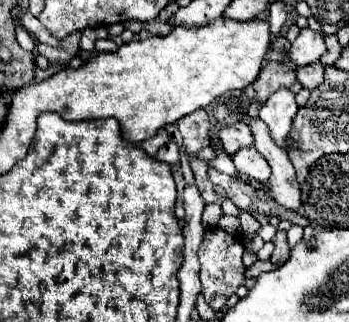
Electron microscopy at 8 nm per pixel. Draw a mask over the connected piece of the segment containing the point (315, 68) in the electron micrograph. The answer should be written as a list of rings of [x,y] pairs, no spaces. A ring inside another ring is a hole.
[[[317,61],[317,63],[311,63],[311,65],[299,67],[295,73],[297,73],[297,81],[299,81],[305,89],[313,91],[315,87],[319,87],[319,83],[323,83],[323,71],[325,71],[325,67]]]

